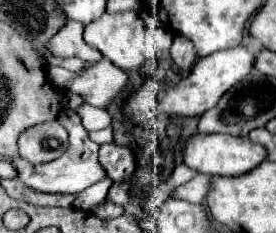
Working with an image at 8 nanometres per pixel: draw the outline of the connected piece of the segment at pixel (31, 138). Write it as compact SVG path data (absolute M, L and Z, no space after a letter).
M41 122L23 130L19 140L19 156L27 162L41 164L59 158L67 150L67 130L57 122Z

